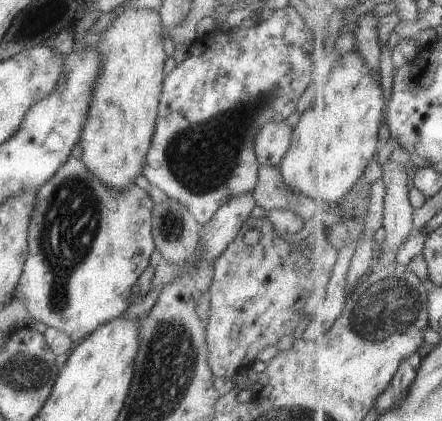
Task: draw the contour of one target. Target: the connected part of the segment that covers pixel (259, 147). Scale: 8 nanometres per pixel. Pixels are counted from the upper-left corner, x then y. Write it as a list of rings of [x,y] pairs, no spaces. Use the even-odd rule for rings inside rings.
[[[270,121],[253,138],[253,151],[260,165],[278,167],[290,146],[292,121]]]

